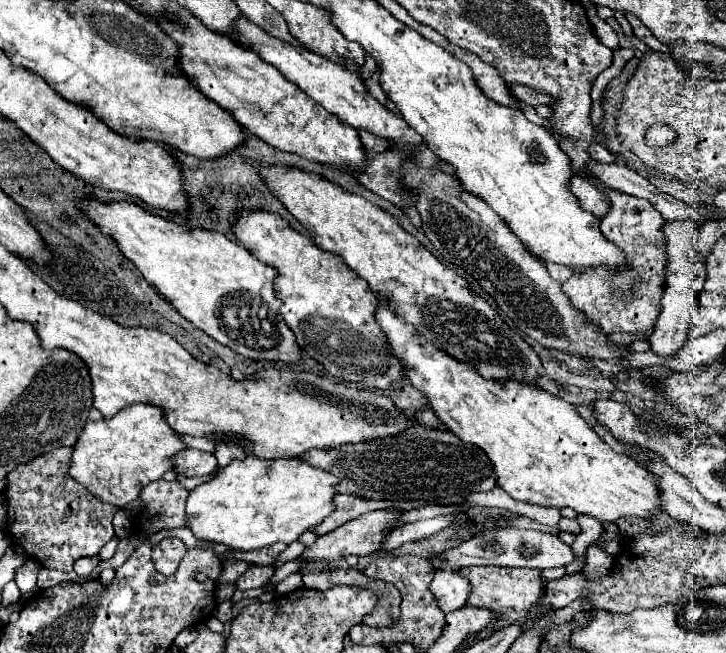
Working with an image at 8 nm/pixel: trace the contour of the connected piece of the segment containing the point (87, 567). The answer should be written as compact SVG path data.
M94 556L94 558L78 558L74 562L74 572L80 576L80 580L90 580L92 572L96 570L98 564L100 564L98 556Z

